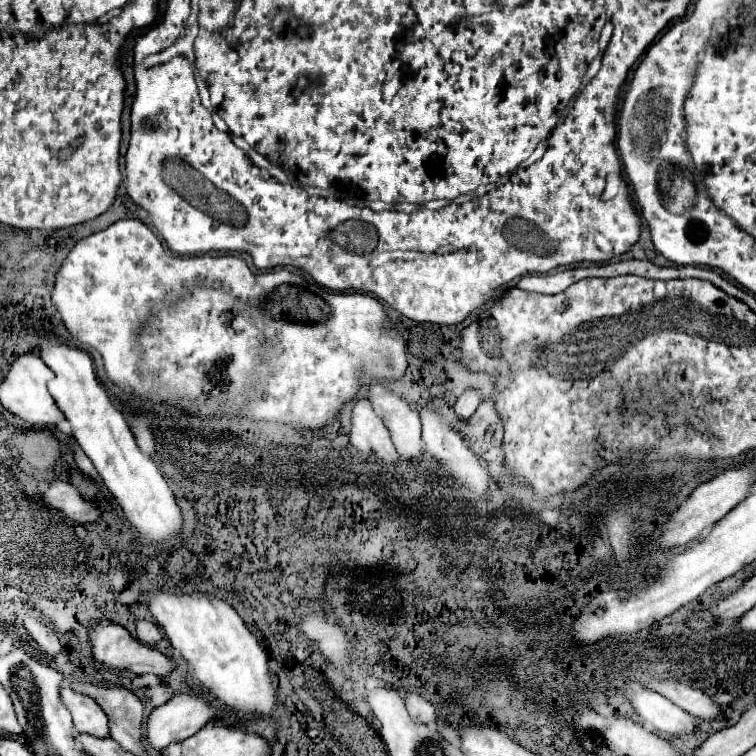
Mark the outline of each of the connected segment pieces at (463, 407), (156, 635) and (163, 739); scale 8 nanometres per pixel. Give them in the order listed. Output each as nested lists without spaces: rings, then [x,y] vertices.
[[[466,390],[454,404],[454,414],[458,420],[468,420],[480,404],[480,394],[476,390]]]
[[[140,620],[136,624],[136,636],[142,644],[148,644],[148,646],[156,646],[164,636],[160,632],[160,628],[152,622],[146,622],[146,620]]]
[[[178,694],[154,708],[146,722],[146,740],[154,750],[164,750],[172,742],[182,742],[196,734],[214,718],[212,706],[198,694]]]

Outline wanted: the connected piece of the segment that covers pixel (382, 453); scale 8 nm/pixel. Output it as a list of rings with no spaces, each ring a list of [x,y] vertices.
[[[360,398],[354,402],[352,410],[352,430],[350,444],[368,456],[376,456],[376,460],[392,466],[398,462],[398,454],[390,440],[390,432],[384,422],[376,416],[370,402]]]

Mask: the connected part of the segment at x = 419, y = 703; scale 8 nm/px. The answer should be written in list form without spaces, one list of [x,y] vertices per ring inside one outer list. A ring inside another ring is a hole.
[[[414,696],[414,706],[406,700],[406,708],[408,708],[410,716],[412,716],[416,722],[420,722],[420,724],[432,726],[432,724],[436,722],[436,718],[438,718],[436,708],[434,708],[428,700],[424,700],[424,698],[420,698],[420,696]]]

